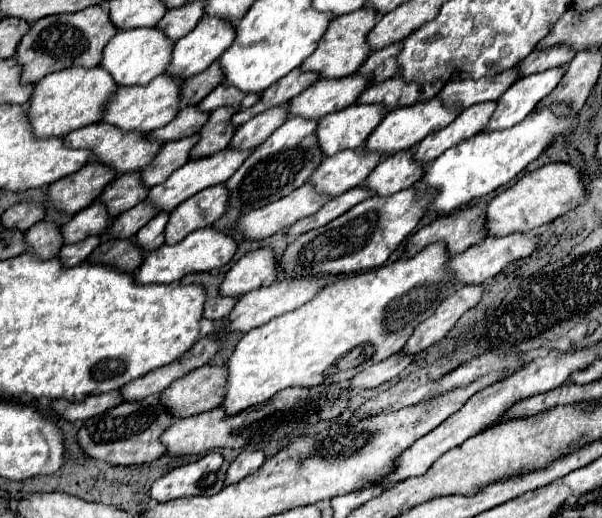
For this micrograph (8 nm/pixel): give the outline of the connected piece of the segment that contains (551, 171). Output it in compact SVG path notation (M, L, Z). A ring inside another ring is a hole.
M550 163L532 173L526 173L512 187L498 193L486 205L486 235L490 237L506 237L508 233L532 233L540 225L554 221L576 205L584 203L586 191L580 181L578 171L572 165Z

